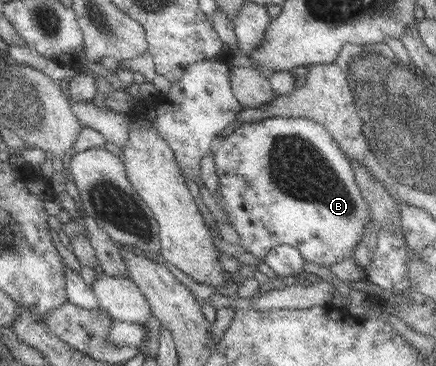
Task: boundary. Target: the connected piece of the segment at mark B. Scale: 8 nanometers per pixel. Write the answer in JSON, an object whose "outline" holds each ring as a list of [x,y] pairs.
{"outline":[[[275,116],[273,118],[265,118],[259,122],[247,122],[235,130],[232,134],[221,139],[221,147],[214,155],[215,158],[215,175],[218,178],[218,199],[216,202],[221,206],[221,210],[225,212],[229,224],[235,229],[235,232],[241,237],[240,246],[250,252],[255,258],[264,258],[269,251],[280,244],[293,246],[299,250],[305,261],[311,264],[319,264],[319,266],[333,266],[338,262],[343,262],[347,258],[354,256],[354,252],[358,247],[365,227],[371,223],[372,212],[368,202],[364,199],[361,189],[358,187],[356,176],[352,168],[352,162],[341,152],[341,148],[337,146],[337,142],[331,138],[331,134],[317,124],[315,120],[307,118],[295,118],[293,116]]]}

